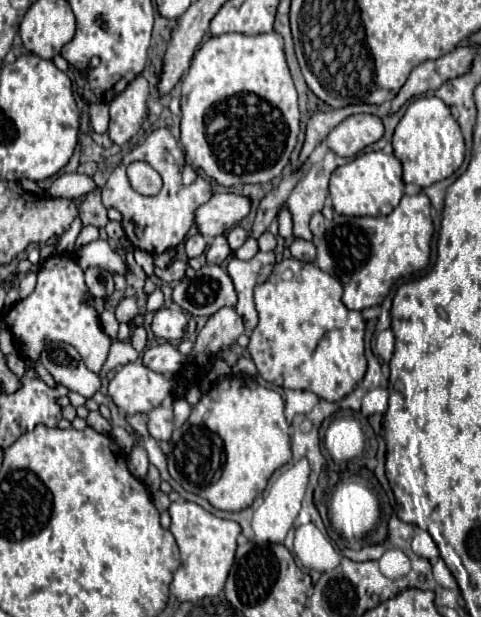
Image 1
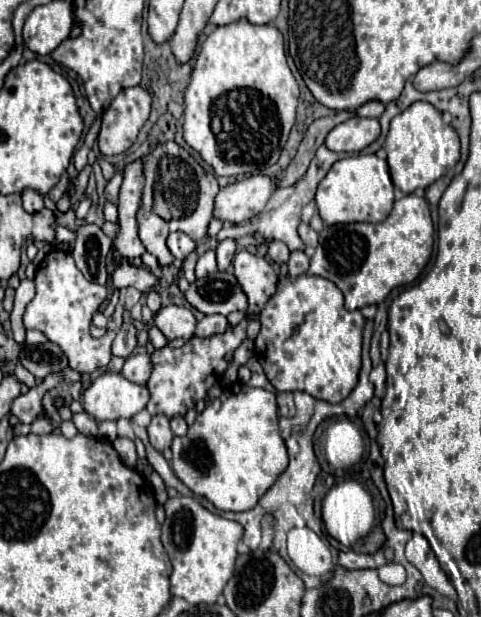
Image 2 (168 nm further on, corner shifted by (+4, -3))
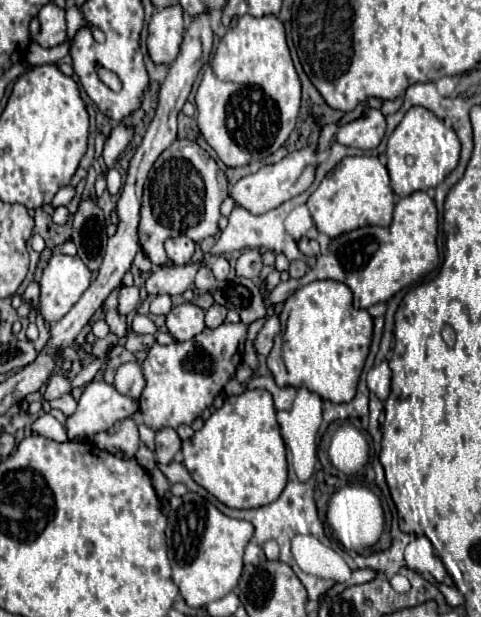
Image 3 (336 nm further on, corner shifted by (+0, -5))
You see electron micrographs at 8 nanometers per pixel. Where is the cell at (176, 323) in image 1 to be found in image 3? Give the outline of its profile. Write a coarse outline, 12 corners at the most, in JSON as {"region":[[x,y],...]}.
{"region":[[188,302],[174,306],[166,326],[176,340],[204,330],[204,310]]}

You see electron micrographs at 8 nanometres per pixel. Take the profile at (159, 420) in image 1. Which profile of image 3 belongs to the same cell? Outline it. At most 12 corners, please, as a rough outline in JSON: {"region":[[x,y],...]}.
{"region":[[174,428],[156,432],[156,460],[170,464],[180,450]]}

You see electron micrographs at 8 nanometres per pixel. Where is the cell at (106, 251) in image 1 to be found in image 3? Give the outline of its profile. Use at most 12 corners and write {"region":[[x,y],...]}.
{"region":[[158,266],[146,280],[152,296],[182,294],[192,286],[198,268]]}

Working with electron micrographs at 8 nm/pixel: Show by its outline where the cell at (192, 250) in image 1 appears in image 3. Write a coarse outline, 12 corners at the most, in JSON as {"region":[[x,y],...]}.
{"region":[[188,236],[166,240],[166,254],[176,266],[188,264],[196,244]]}

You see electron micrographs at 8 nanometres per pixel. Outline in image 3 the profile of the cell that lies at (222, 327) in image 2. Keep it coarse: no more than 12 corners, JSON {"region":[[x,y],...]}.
{"region":[[212,304],[206,310],[206,326],[216,328],[226,320],[226,308]]}

